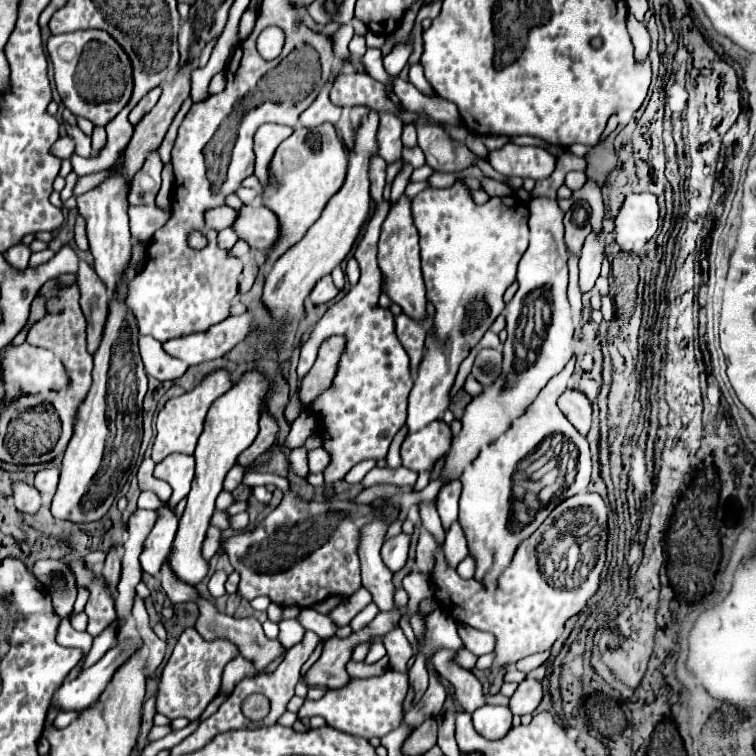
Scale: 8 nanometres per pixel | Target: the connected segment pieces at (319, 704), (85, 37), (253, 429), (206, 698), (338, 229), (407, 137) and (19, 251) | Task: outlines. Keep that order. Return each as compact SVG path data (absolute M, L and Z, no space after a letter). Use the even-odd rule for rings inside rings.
M389 669L387 673L383 673L379 677L351 679L349 685L345 685L343 689L329 689L319 701L305 699L305 703L297 715L299 715L299 719L319 715L331 727L335 727L343 733L351 733L351 735L357 735L363 739L371 739L371 737L381 739L401 725L403 715L405 715L403 701L407 697L407 691L409 691L407 675Z
M85 29L53 35L47 41L47 51L55 67L55 87L63 105L75 117L85 117L93 125L103 127L127 105L133 87L131 63L109 33L101 29Z
M247 373L237 385L233 385L231 391L227 391L223 397L219 397L205 419L205 431L199 437L197 449L195 449L195 461L197 471L193 479L191 493L187 497L187 507L179 519L179 529L173 541L173 551L169 555L169 567L175 573L175 577L187 585L199 585L207 573L209 573L209 561L203 557L203 541L209 529L209 519L215 511L215 499L223 489L223 479L227 471L237 463L239 453L243 453L259 431L259 407L263 401L263 395L267 391L267 381L257 373Z
M185 629L173 649L171 659L161 671L159 691L157 691L157 713L169 719L187 717L191 721L199 719L209 701L217 695L221 685L223 667L237 655L237 647L225 639L207 643L195 629Z
M369 111L367 117L361 121L361 125L355 129L355 139L353 139L353 147L349 149L349 169L347 169L347 179L341 187L341 191L337 195L333 195L333 199L327 203L327 207L323 209L323 215L319 217L319 221L307 231L307 235L295 243L293 247L289 247L273 265L273 269L269 271L267 275L267 281L265 281L265 291L263 291L263 301L265 305L271 309L273 317L279 319L279 321L299 321L303 317L303 301L305 297L311 293L311 289L315 287L315 283L329 275L333 271L333 267L337 267L345 255L351 251L353 243L357 241L363 225L367 223L369 219L369 205L371 205L371 197L369 197L369 191L371 191L371 181L369 181L369 167L367 163L371 163L373 157L379 155L379 141L377 141L377 131L379 131L379 113L377 111Z
M411 123L403 127L403 137L401 139L403 139L403 145L407 149L417 147L417 131L415 131L415 127L411 127Z
M17 243L15 247L11 247L9 251L3 253L3 257L17 269L25 269L29 265L29 257L31 257L31 249L29 245L23 245L23 243Z

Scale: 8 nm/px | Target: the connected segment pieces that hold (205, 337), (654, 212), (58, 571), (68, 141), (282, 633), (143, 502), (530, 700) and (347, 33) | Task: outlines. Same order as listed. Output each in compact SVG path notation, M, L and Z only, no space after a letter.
M243 313L237 317L227 317L223 323L209 327L201 333L191 333L183 337L175 337L163 343L163 349L177 359L183 359L189 367L201 365L211 359L223 357L237 343L241 343L251 333L253 317L251 313Z
M633 193L615 219L615 239L623 251L645 245L657 231L659 205L653 193Z
M41 559L33 565L33 573L43 583L45 591L51 595L55 613L59 617L67 617L73 611L77 589L75 589L75 579L67 569L65 561Z
M65 135L65 137L61 137L61 139L53 145L51 151L53 151L57 157L67 159L67 157L71 157L71 155L75 153L75 141L73 141L69 135Z
M297 617L293 619L283 619L279 623L279 641L289 649L293 645L297 645L305 635L305 627L301 625L301 621Z
M143 491L139 495L139 503L137 503L141 509L157 509L157 507L163 507L165 503L159 501L159 497L153 493L153 491Z
M525 679L519 683L515 695L511 697L509 709L513 715L527 715L533 713L543 699L543 683L541 679Z
M351 25L341 27L341 29L333 35L333 43L335 43L333 49L335 49L335 57L337 57L337 59L345 59L345 57L349 55L347 45L349 45L351 37L353 37L353 27L351 27Z

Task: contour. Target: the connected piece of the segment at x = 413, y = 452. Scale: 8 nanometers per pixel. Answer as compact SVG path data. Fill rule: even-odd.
M433 421L401 445L403 467L421 471L441 459L451 447L451 429L443 421Z

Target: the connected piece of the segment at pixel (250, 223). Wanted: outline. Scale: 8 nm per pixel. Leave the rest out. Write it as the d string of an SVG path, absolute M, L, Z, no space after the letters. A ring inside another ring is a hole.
M245 205L233 227L239 239L245 239L251 247L259 249L259 253L269 251L279 241L279 219L275 219L275 213L263 205Z

